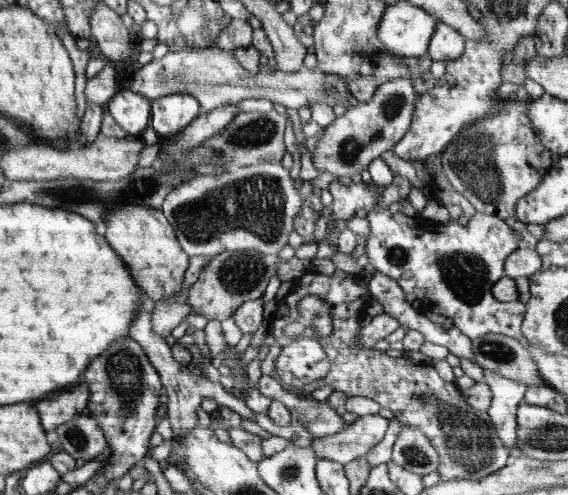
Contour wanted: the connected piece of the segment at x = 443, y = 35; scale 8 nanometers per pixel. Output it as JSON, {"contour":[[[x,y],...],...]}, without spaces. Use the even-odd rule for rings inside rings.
{"contour":[[[437,21],[435,33],[428,45],[428,56],[432,61],[451,61],[461,57],[465,51],[466,39],[448,23]]]}

